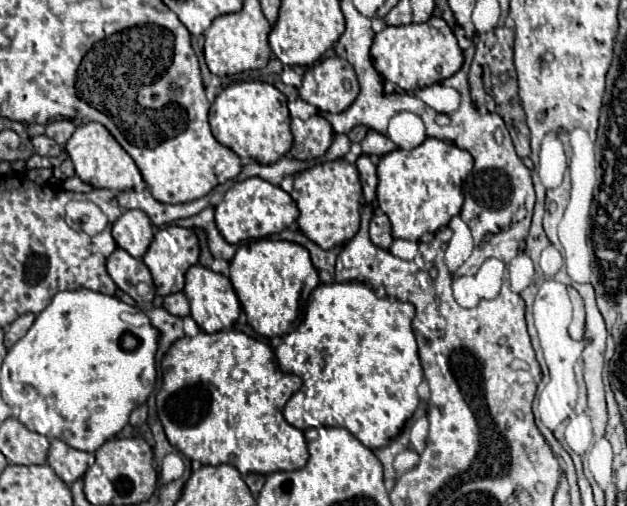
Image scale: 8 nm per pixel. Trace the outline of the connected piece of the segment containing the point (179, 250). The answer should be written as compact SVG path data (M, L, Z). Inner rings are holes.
M170 225L170 227L164 227L164 229L156 231L146 255L142 257L144 265L152 273L156 295L166 297L166 295L182 291L184 289L184 273L186 273L188 267L198 263L198 255L200 255L198 239L196 239L196 235L190 229L182 229L182 227Z

